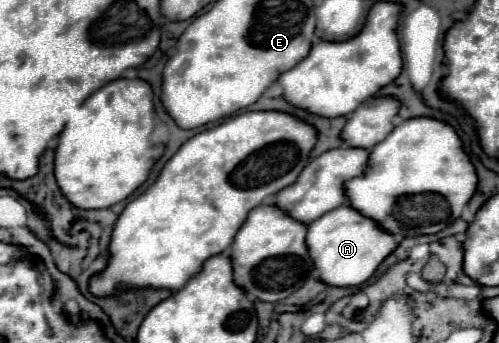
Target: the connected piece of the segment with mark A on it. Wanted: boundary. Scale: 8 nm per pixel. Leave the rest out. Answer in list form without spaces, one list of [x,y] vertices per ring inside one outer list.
[[[344,203],[342,207],[328,211],[308,225],[306,245],[308,255],[312,257],[314,267],[320,271],[320,279],[324,283],[336,287],[356,287],[366,283],[382,261],[396,251],[398,239],[392,237],[392,233],[384,233],[376,221],[360,217],[356,209],[348,209],[348,203]]]

